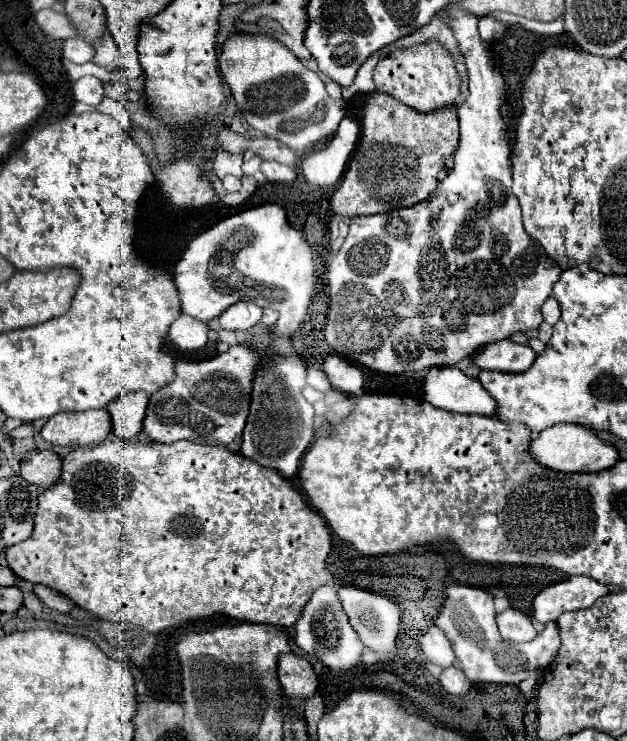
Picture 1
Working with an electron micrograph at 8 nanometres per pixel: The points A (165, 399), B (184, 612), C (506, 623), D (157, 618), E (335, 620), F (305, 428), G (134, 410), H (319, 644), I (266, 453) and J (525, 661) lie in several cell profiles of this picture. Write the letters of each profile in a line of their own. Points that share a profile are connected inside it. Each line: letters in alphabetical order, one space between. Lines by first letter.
A
B D
C
E H
F I
G
J

